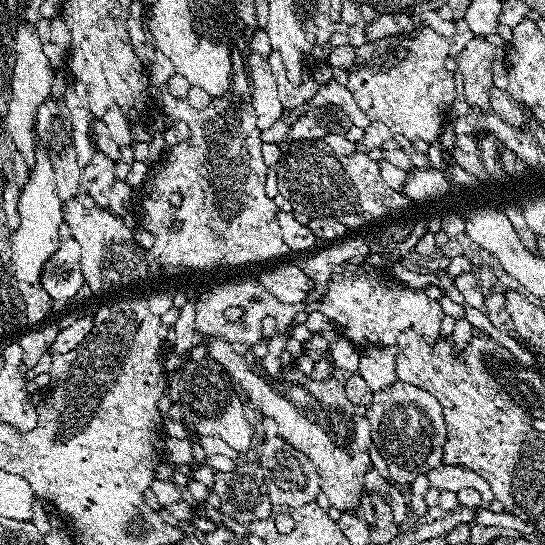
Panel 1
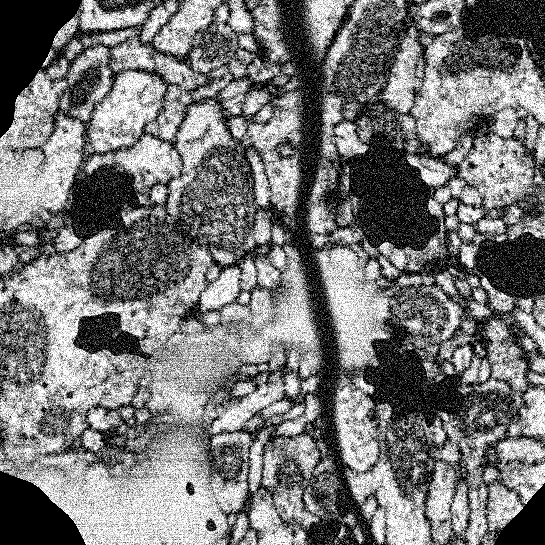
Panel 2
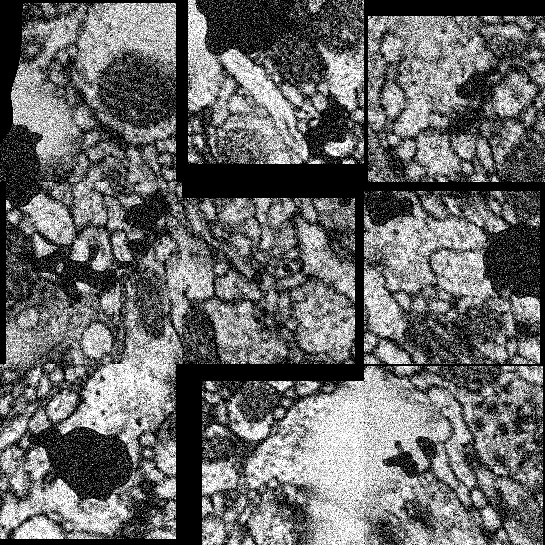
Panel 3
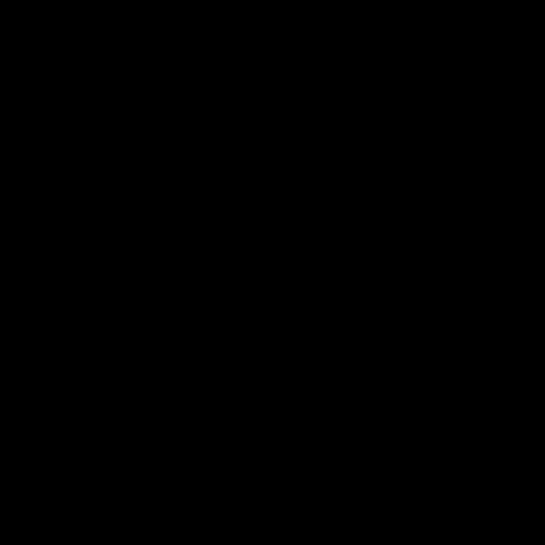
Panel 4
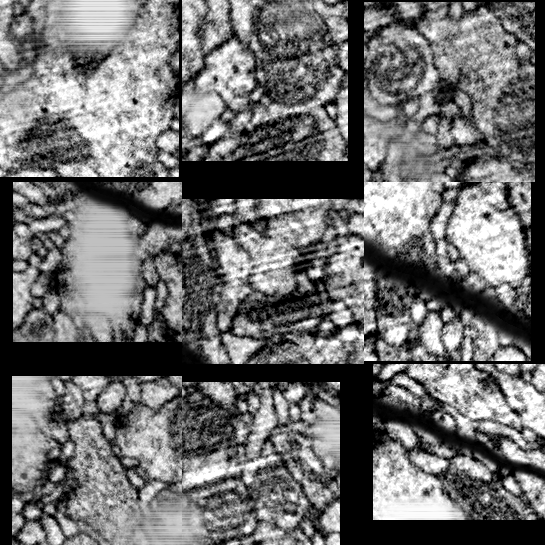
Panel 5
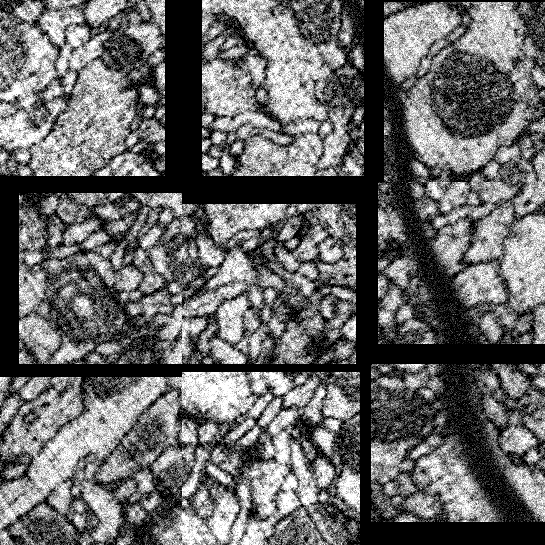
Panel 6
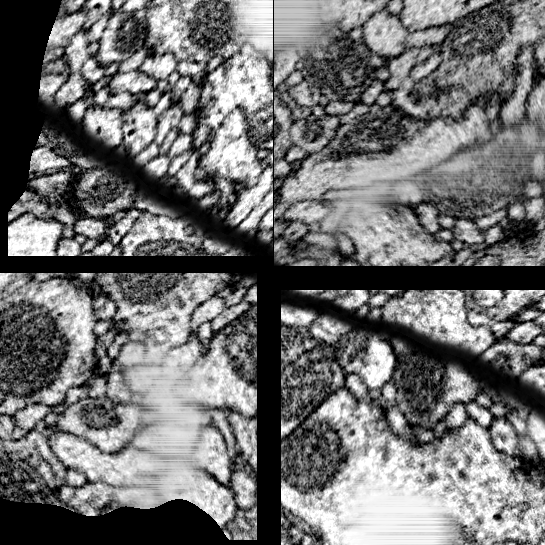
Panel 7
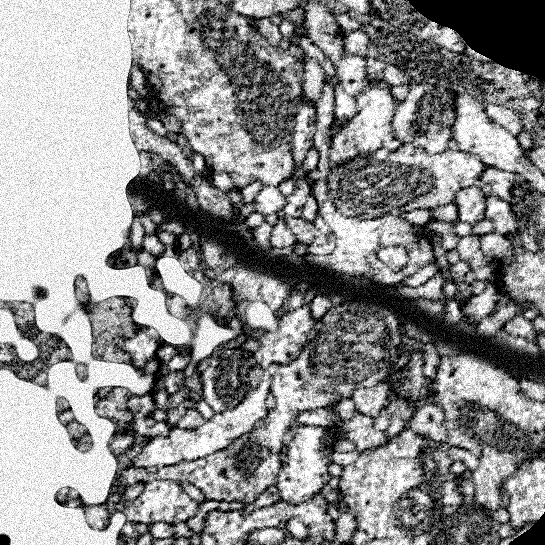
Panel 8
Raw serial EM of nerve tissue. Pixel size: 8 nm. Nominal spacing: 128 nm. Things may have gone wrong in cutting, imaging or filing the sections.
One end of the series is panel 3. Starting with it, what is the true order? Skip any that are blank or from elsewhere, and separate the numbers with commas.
3, 7, 6, 2, 5, 1, 8

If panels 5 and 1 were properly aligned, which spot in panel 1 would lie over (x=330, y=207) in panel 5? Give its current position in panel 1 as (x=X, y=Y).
(x=357, y=19)

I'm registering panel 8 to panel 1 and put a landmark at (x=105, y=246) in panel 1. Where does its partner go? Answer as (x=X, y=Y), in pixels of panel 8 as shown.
(x=412, y=181)

